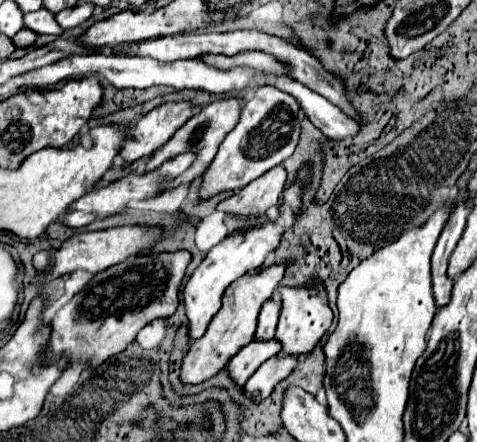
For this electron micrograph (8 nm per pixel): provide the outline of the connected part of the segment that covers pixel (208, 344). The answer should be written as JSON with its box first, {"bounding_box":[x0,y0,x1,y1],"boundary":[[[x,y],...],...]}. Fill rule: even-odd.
{"bounding_box":[180,265,284,385],"boundary":[[[272,265],[272,267],[266,267],[266,269],[256,271],[252,275],[246,273],[244,277],[234,281],[226,289],[226,295],[222,299],[222,309],[210,321],[204,337],[194,341],[182,359],[180,381],[184,385],[198,385],[198,383],[204,383],[206,379],[214,377],[218,371],[222,371],[228,365],[228,361],[244,345],[248,345],[252,341],[252,333],[256,331],[258,313],[260,313],[264,301],[268,301],[272,297],[272,293],[276,291],[282,277],[284,277],[284,265]]]}

